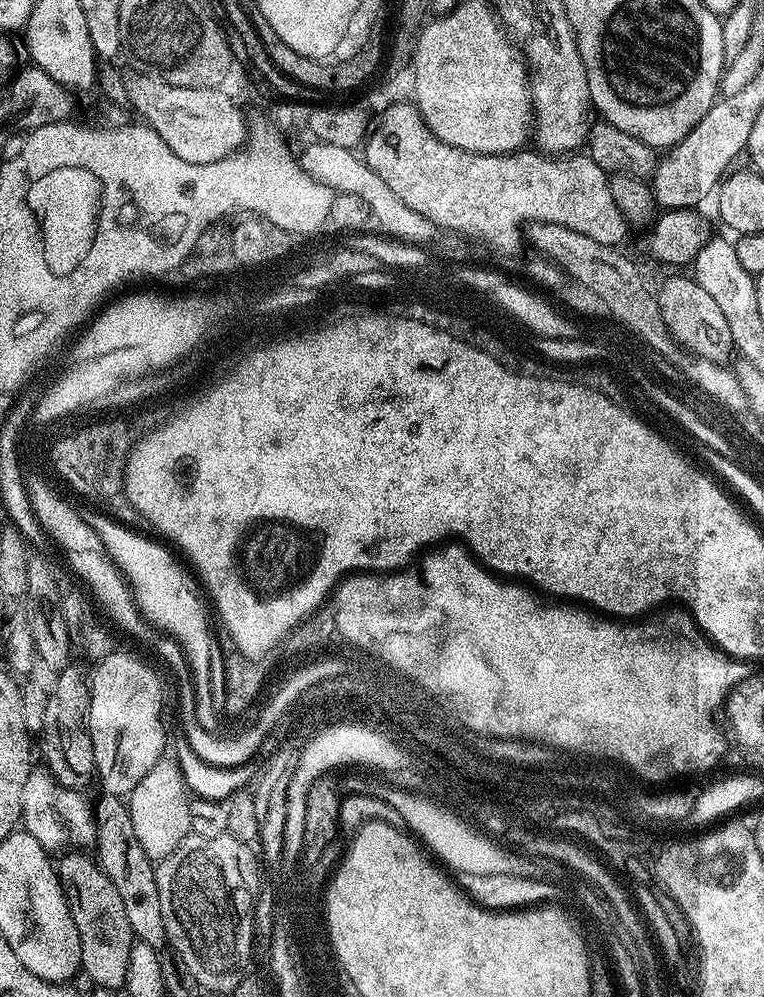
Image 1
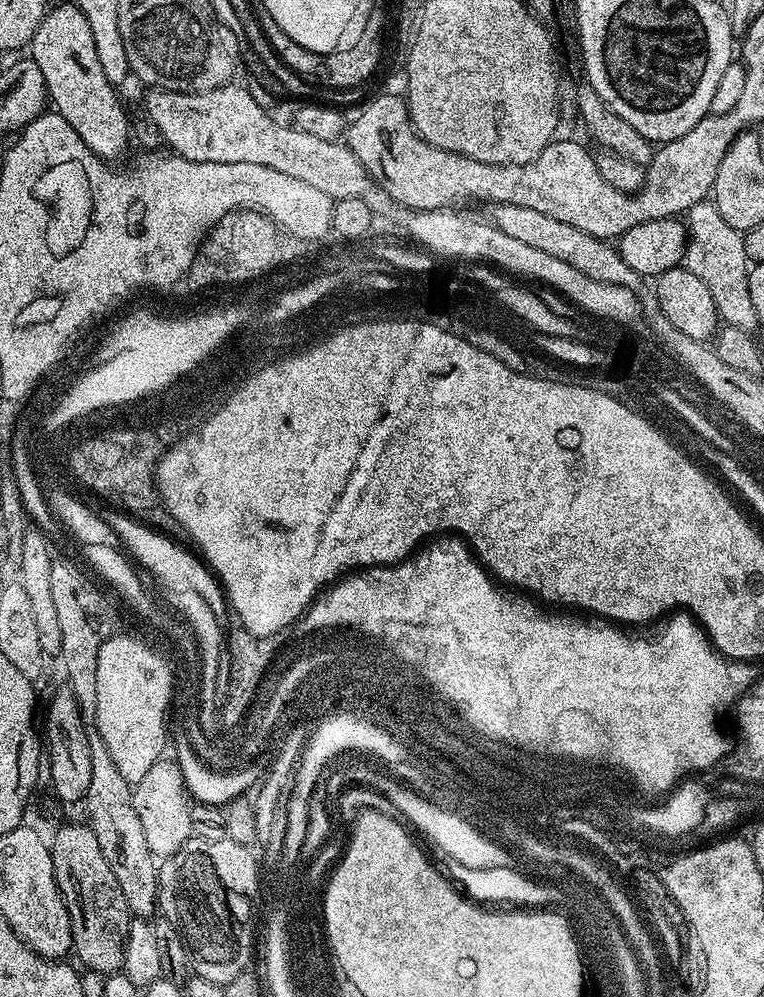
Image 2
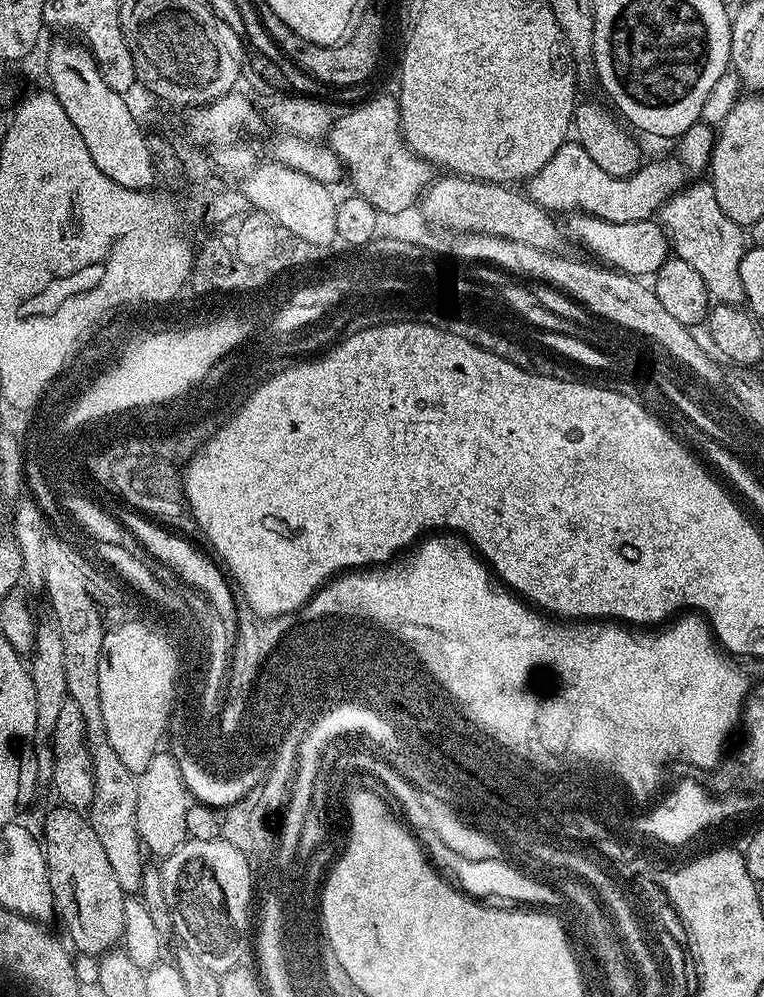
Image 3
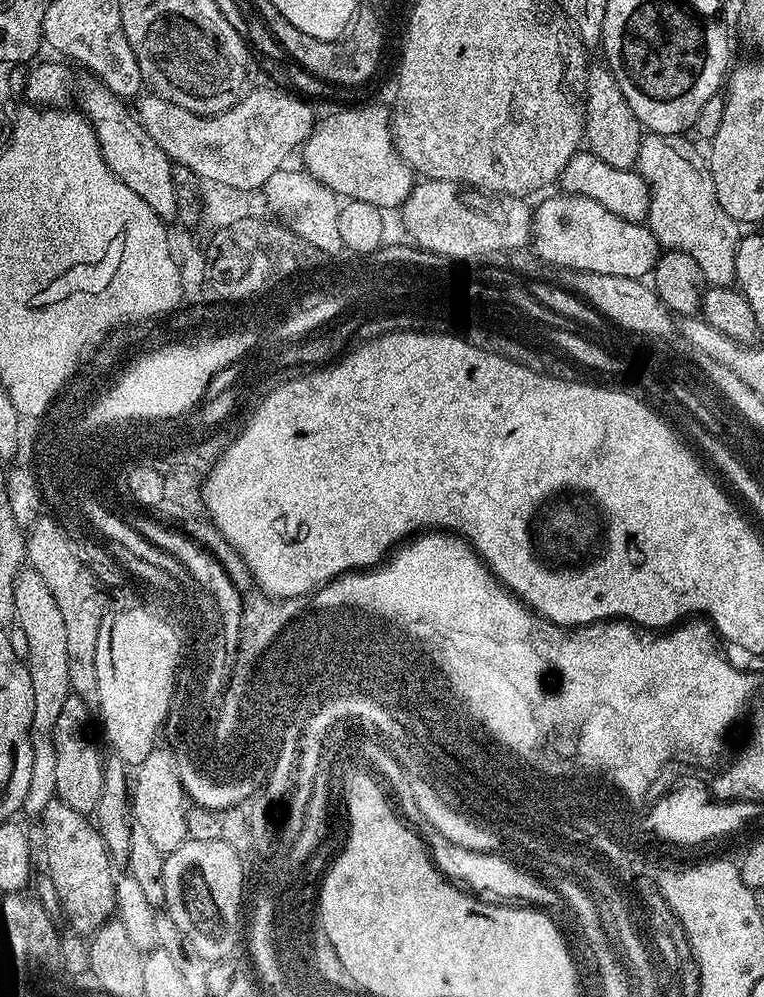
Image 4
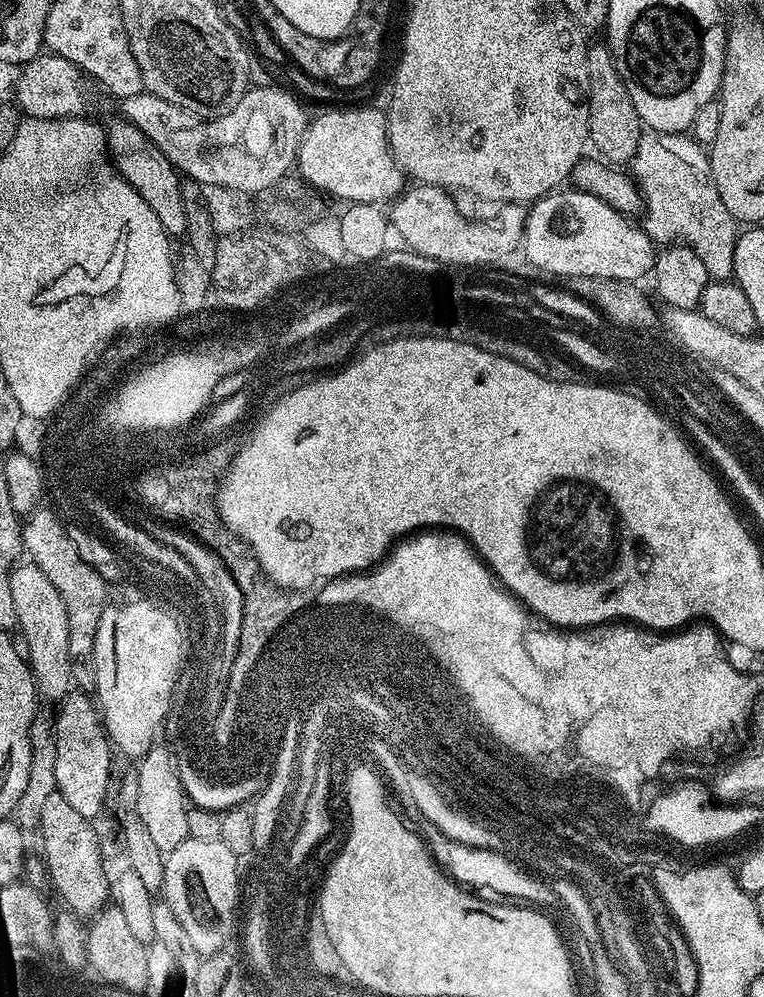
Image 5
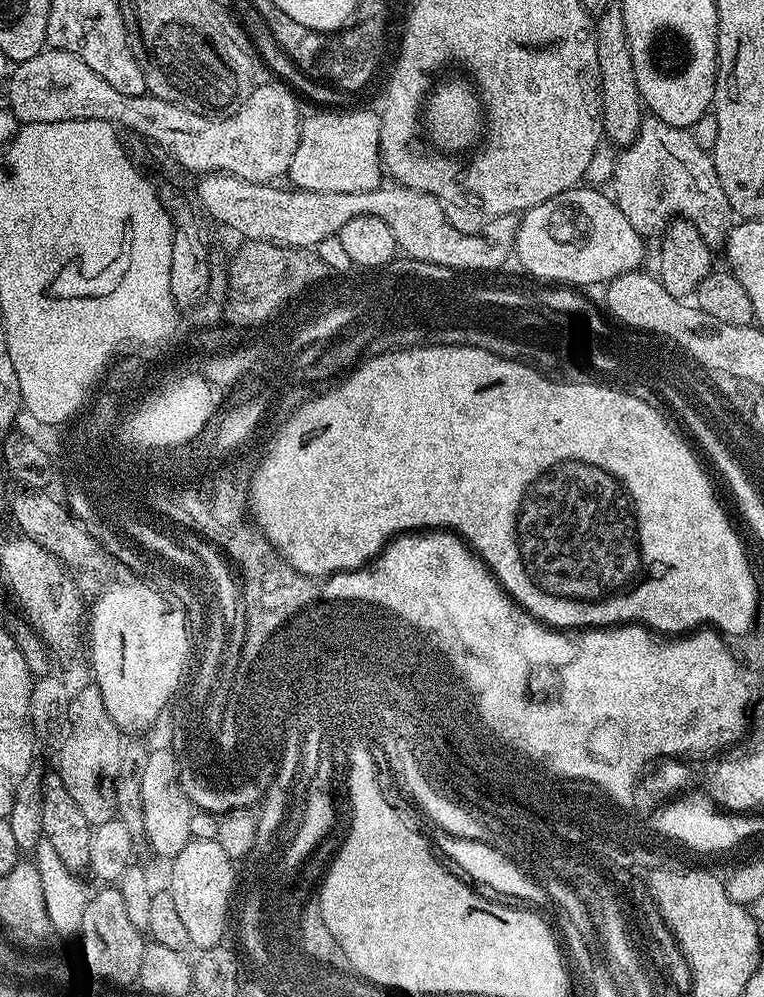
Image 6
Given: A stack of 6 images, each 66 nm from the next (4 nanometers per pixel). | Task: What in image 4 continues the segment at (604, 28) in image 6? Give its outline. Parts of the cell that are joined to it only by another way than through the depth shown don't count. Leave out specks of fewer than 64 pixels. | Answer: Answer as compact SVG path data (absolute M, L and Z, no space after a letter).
M589 63L588 95L584 98L584 140L587 151L593 152L602 162L615 168L636 168L636 159L642 139L642 126L630 110L622 90L618 90L618 82L614 82L614 74L607 63Z

